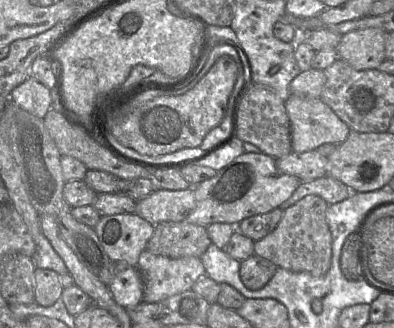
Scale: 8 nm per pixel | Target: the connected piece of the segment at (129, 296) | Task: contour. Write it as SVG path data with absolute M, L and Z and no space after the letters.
M136 267L116 273L108 288L115 301L123 308L132 308L142 302L143 282Z

